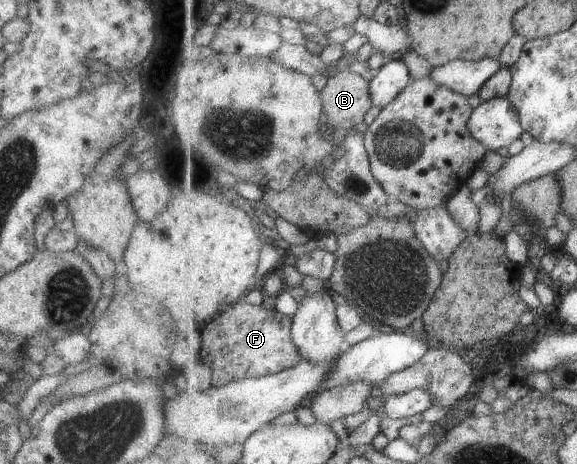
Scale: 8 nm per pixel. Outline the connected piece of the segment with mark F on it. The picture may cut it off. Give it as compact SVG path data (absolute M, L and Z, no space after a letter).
M239 302L201 326L200 359L212 367L212 385L221 387L233 380L258 378L296 367L303 359L292 336L294 317Z

